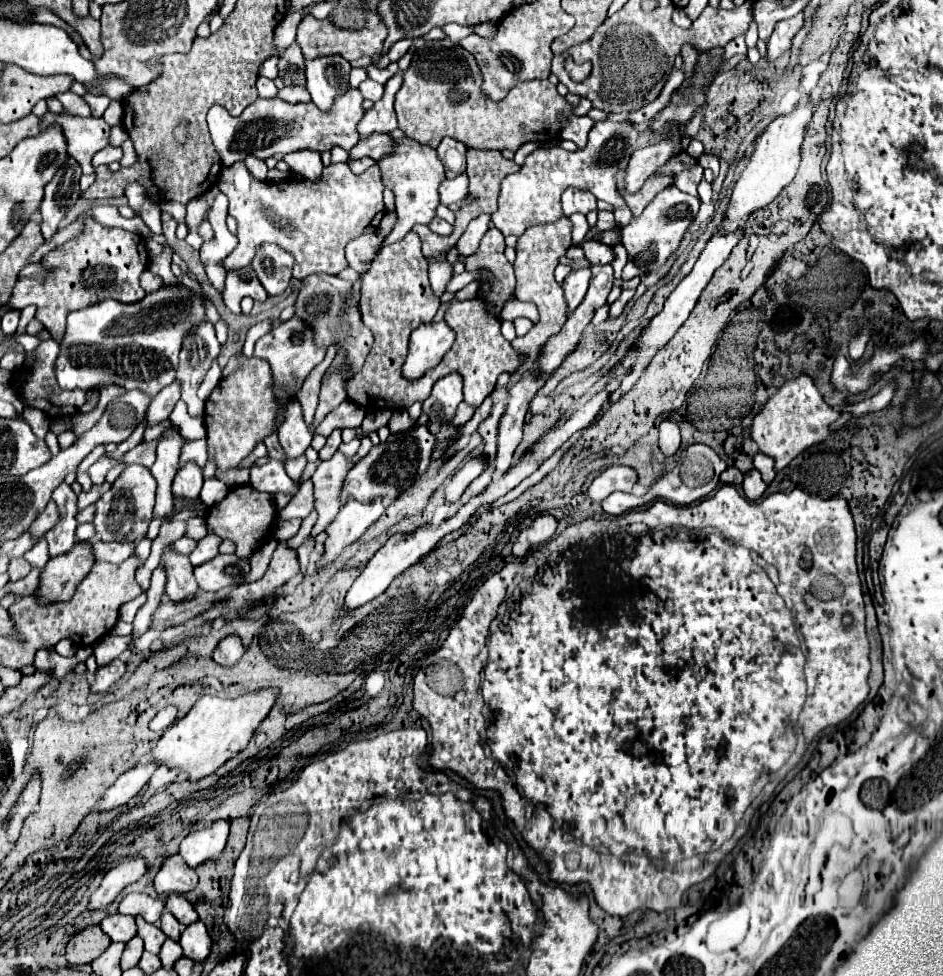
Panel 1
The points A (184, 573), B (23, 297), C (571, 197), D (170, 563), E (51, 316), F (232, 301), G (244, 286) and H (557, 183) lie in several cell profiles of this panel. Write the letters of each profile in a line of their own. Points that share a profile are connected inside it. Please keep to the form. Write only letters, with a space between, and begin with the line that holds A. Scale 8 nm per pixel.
A D
B E
C
F G
H

